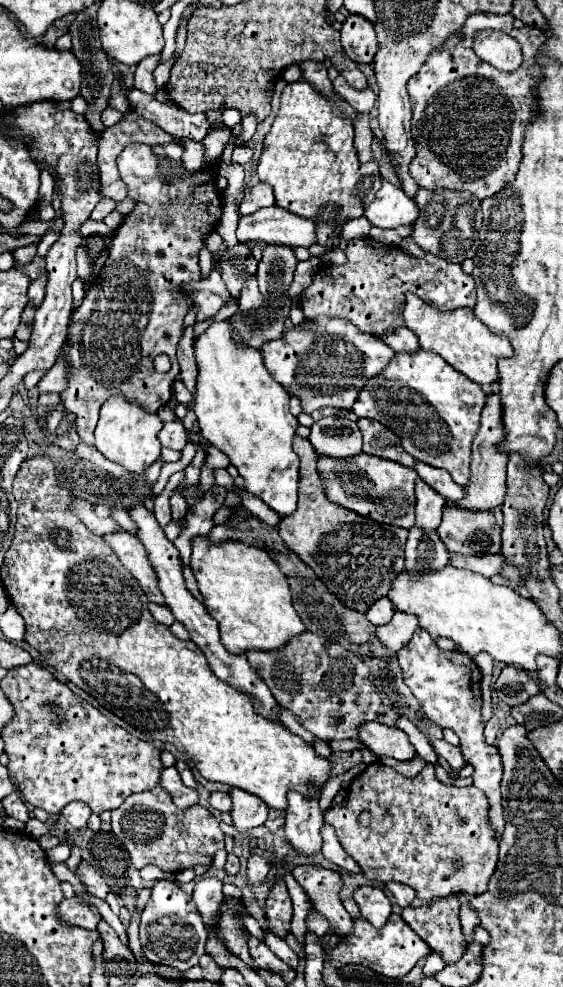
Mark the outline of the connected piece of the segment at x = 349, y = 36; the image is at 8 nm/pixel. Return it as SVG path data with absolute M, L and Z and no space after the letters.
M348 15L342 25L342 47L344 53L356 63L372 63L378 51L378 39L372 23L368 23L360 15Z

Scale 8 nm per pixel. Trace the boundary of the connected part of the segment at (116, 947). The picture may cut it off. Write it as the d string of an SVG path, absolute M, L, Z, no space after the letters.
M100 921L96 931L98 931L100 937L104 939L104 949L106 949L106 951L104 951L104 959L106 959L106 963L114 963L114 961L136 963L134 953L130 951L130 947L120 941L120 937L116 935L116 931L114 931L106 921Z

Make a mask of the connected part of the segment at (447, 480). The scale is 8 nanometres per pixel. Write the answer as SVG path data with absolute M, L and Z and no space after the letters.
M416 463L414 465L416 473L434 489L438 491L442 497L450 499L450 501L460 501L464 499L464 487L460 487L458 483L452 481L452 477L448 475L448 471L440 471L436 467L428 467L424 463Z

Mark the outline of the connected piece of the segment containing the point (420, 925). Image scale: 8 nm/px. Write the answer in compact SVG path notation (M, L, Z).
M448 895L440 901L432 901L426 903L422 907L408 907L402 911L402 919L412 927L412 931L424 939L424 943L428 943L428 947L432 949L432 953L440 953L446 965L452 965L460 959L460 955L464 955L466 951L466 939L462 935L462 927L460 927L460 919L458 919L458 911L460 911L460 899L458 895Z

